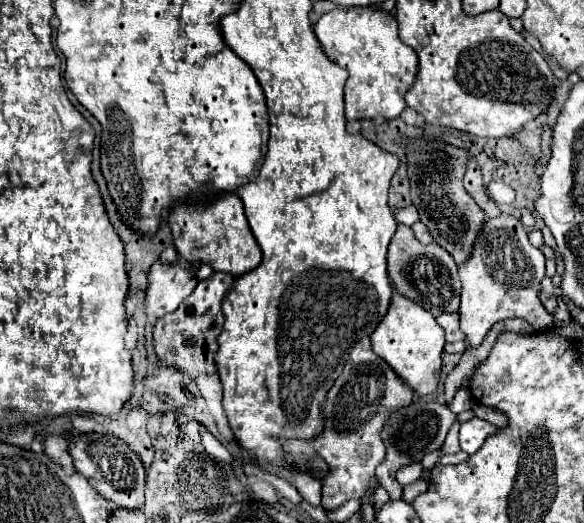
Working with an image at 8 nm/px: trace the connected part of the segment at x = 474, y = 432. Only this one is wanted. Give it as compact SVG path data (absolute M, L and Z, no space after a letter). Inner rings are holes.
M472 418L472 420L464 422L462 428L460 428L460 436L458 436L460 438L460 448L466 454L474 454L492 432L496 432L496 426L492 426L486 420Z

